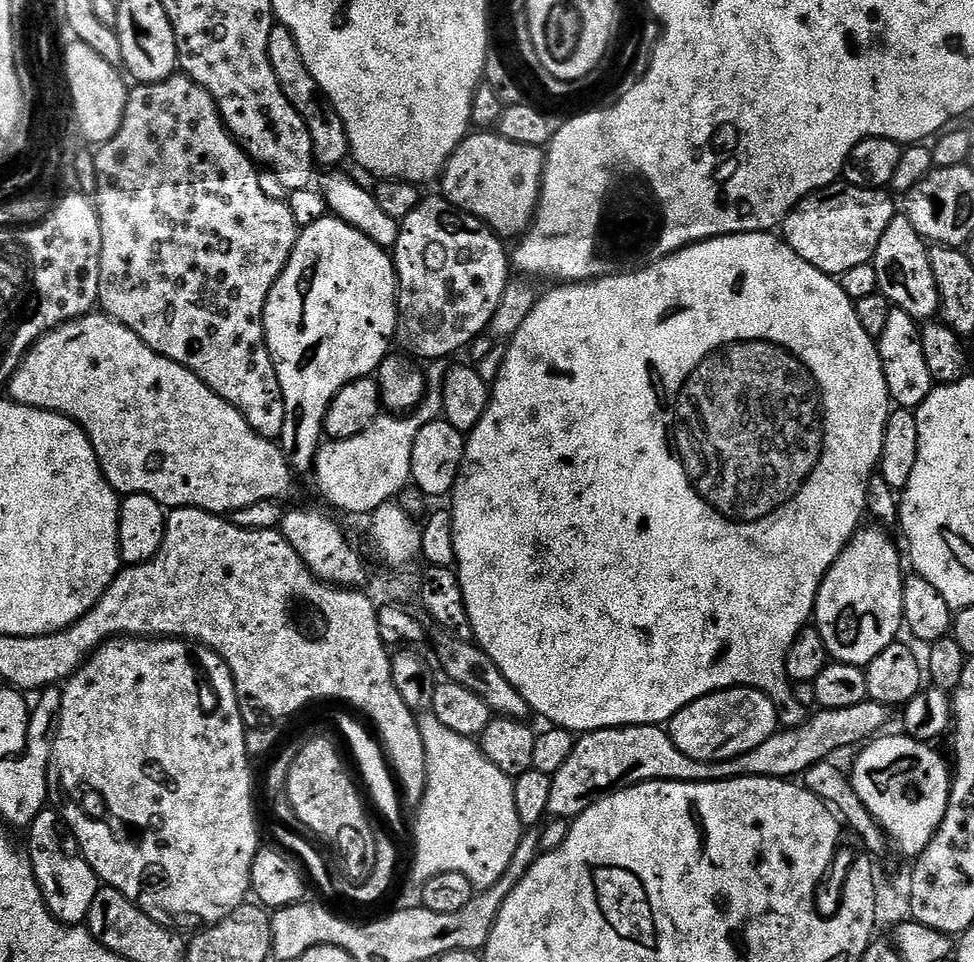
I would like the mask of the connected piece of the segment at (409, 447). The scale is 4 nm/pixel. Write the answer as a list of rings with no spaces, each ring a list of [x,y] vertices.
[[[381,414],[362,434],[354,434],[354,438],[321,443],[316,452],[314,473],[325,502],[340,512],[367,517],[389,503],[392,496],[398,496],[412,478],[414,438],[421,425],[419,419],[412,418],[408,414]]]

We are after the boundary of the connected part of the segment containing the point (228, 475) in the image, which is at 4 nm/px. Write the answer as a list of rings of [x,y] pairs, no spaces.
[[[89,314],[80,316],[76,320],[68,320],[64,324],[52,329],[51,332],[41,336],[32,345],[27,356],[20,361],[10,381],[10,396],[18,404],[28,404],[31,408],[45,408],[48,412],[60,412],[68,416],[87,434],[88,439],[95,450],[96,460],[100,464],[101,472],[107,478],[108,483],[118,494],[132,495],[134,493],[145,493],[154,498],[165,509],[174,508],[200,508],[216,515],[227,515],[238,509],[249,508],[251,505],[259,504],[264,500],[280,500],[288,492],[292,484],[293,473],[288,466],[286,455],[281,451],[275,441],[270,441],[258,436],[242,418],[242,414],[236,407],[230,406],[221,396],[214,394],[212,390],[200,378],[186,367],[173,360],[158,355],[150,346],[141,342],[136,334],[126,326],[122,326],[117,320],[103,314]]]

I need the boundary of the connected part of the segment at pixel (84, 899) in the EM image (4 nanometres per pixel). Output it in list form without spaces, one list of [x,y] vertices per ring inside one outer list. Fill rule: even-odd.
[[[45,810],[34,818],[31,828],[27,829],[28,852],[26,860],[32,869],[34,878],[40,887],[42,898],[55,920],[69,926],[80,926],[87,921],[90,902],[94,902],[94,894],[98,894],[102,881],[96,877],[93,868],[84,861],[84,857],[72,852],[64,845],[60,832],[62,821],[59,812]]]

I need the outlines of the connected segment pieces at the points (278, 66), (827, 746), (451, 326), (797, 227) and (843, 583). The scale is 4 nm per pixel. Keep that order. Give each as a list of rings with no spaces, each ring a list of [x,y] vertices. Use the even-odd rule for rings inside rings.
[[[273,26],[270,30],[270,40],[268,42],[268,57],[270,66],[274,70],[274,78],[278,78],[278,86],[282,94],[294,106],[306,126],[306,130],[312,139],[312,155],[315,163],[320,164],[340,164],[350,156],[348,147],[348,136],[344,130],[344,124],[326,103],[320,88],[314,82],[310,70],[306,70],[306,62],[302,62],[302,54],[298,54],[298,42],[294,42],[294,34],[289,28],[283,26]]]
[[[869,699],[858,702],[858,706],[820,708],[816,712],[813,711],[808,719],[796,728],[781,727],[773,732],[770,738],[766,738],[766,742],[762,742],[762,746],[754,746],[754,750],[729,760],[695,760],[690,758],[686,754],[682,754],[682,750],[678,750],[678,746],[672,744],[671,736],[663,727],[654,724],[634,724],[631,728],[603,728],[598,730],[600,736],[596,736],[593,732],[586,732],[575,741],[573,750],[576,752],[596,752],[596,756],[600,756],[600,752],[632,752],[632,756],[620,756],[620,780],[627,780],[629,784],[645,784],[648,780],[681,780],[687,784],[705,784],[711,780],[733,780],[739,776],[786,780],[803,777],[807,768],[814,766],[819,760],[829,759],[833,755],[831,752],[836,752],[839,748],[853,747],[852,749],[855,749],[857,746],[881,735],[887,729],[884,727],[888,724],[888,712],[890,712],[889,705],[879,704]]]
[[[436,196],[421,199],[420,205],[405,220],[399,221],[400,233],[390,249],[398,289],[395,339],[409,357],[420,362],[447,361],[447,356],[463,353],[473,340],[483,337],[510,283],[510,252],[507,247],[504,249],[505,241],[488,225],[469,218],[453,208],[450,201]]]
[[[837,182],[827,188],[821,188],[819,192],[814,192],[805,200],[801,200],[791,212],[782,225],[782,239],[785,244],[798,254],[810,266],[814,266],[819,272],[839,278],[846,270],[851,270],[854,266],[862,266],[871,261],[875,254],[875,247],[882,237],[892,218],[897,215],[898,208],[892,205],[893,197],[887,191],[875,188],[859,188],[853,184]]]
[[[861,527],[852,535],[816,592],[814,627],[829,657],[842,664],[867,666],[886,646],[897,643],[896,635],[902,632],[902,552],[892,545],[883,527],[875,527]]]

